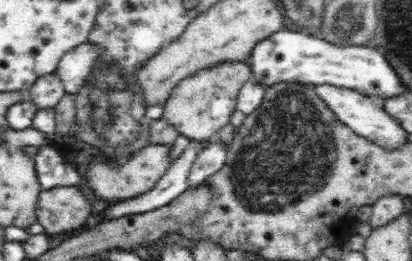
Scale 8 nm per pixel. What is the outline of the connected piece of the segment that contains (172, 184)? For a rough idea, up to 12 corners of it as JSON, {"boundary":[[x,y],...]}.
{"boundary":[[209,140],[191,141],[152,190],[117,201],[108,218],[161,209],[188,190],[198,153]]}

